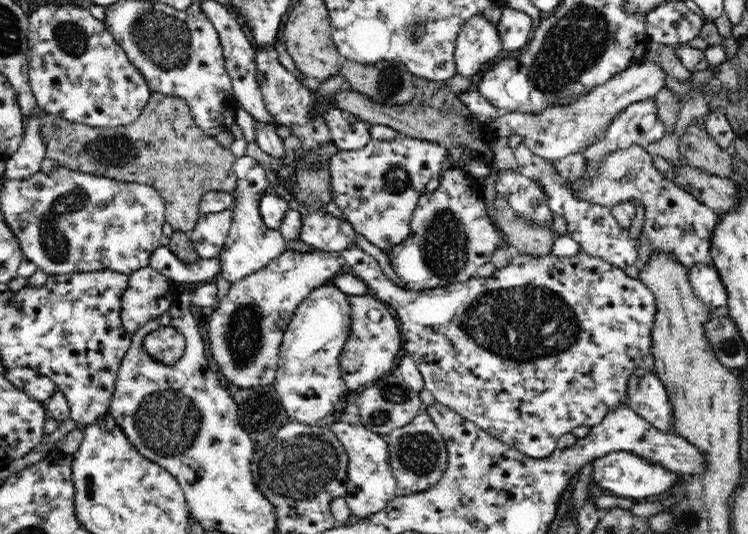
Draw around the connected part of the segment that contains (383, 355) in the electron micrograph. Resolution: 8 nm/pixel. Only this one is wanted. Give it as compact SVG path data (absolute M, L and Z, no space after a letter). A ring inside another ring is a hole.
M371 294L347 296L350 304L350 332L340 354L340 369L345 390L357 391L370 386L395 369L402 350L401 330L385 303Z

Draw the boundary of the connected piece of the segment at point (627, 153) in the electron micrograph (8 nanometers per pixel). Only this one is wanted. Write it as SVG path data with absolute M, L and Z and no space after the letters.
M641 145L610 152L603 162L598 164L598 173L588 176L588 158L584 151L572 152L553 163L553 167L572 187L572 194L583 201L598 204L610 209L618 203L632 202L644 204L644 228L642 235L650 241L654 251L671 256L692 268L696 264L713 265L711 250L714 232L720 224L719 214L695 196L686 192L676 182L666 180L654 166L650 153Z

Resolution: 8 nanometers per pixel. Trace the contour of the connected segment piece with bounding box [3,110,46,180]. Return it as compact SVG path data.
M37 110L31 116L27 118L20 148L6 160L3 176L10 180L30 178L40 171L42 160L46 158L46 143L40 135L40 117Z

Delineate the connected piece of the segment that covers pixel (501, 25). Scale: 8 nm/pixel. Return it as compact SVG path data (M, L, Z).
M505 6L497 23L502 54L520 50L532 38L532 19L523 11Z

